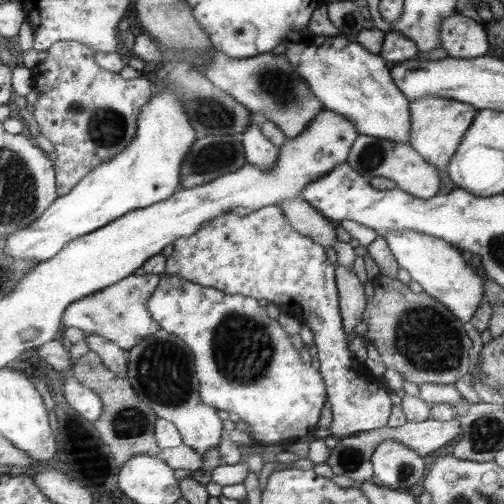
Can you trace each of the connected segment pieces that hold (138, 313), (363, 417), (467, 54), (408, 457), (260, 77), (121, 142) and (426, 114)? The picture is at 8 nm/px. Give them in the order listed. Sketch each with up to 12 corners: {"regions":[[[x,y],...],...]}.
{"regions":[[[157,274],[129,276],[65,312],[65,328],[131,352],[161,330]],[[277,206],[177,238],[165,276],[279,304],[311,330],[343,440],[389,390],[349,352],[337,266]],[[451,14],[441,22],[447,58],[481,58],[491,50],[487,30]],[[385,440],[373,452],[373,482],[409,490],[423,458]],[[213,52],[203,72],[295,140],[323,104],[285,56]],[[57,42],[35,68],[35,118],[61,198],[137,136],[145,78]],[[439,96],[409,100],[409,146],[443,170],[477,108]]]}

